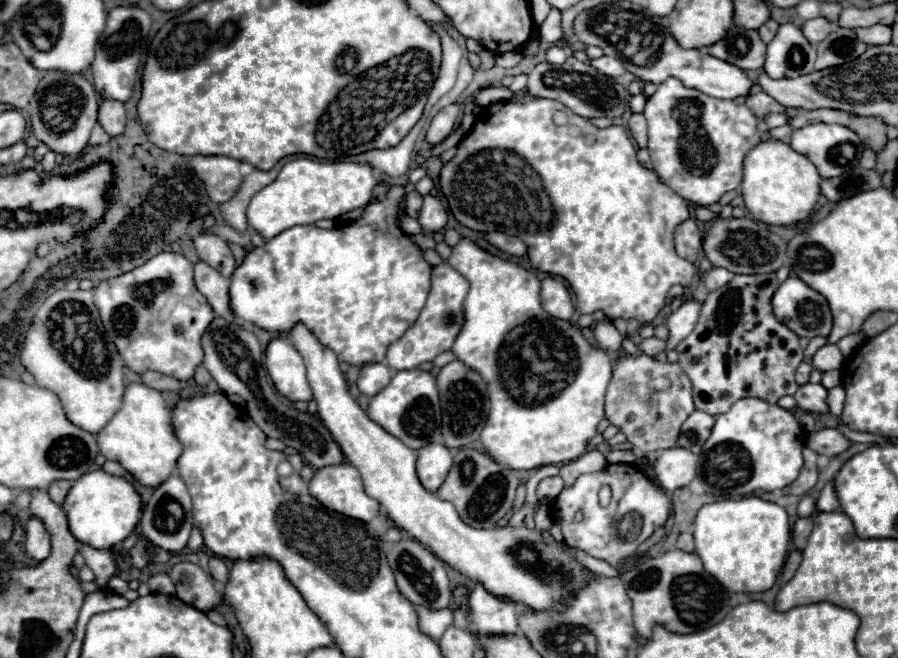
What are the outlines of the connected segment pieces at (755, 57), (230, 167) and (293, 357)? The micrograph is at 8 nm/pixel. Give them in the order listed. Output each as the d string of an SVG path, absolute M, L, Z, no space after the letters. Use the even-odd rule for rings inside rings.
M735 26L735 28L729 28L723 40L709 46L707 52L743 70L759 70L765 64L767 46L759 38L757 30L745 30Z
M195 154L189 156L189 166L193 168L193 172L197 172L197 178L205 184L209 198L217 204L229 200L243 180L239 162L227 156Z
M275 338L273 342L269 342L265 362L275 388L285 398L289 398L291 402L313 400L313 392L305 376L303 358L287 338Z

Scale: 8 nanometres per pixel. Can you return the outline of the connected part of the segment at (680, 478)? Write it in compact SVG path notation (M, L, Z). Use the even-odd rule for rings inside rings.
M675 446L661 452L661 456L653 462L653 470L659 484L673 492L677 488L689 486L689 482L697 476L697 456L685 448Z

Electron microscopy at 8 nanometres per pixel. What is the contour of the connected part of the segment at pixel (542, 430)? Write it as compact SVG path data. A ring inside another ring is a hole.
M463 238L453 248L447 264L471 284L465 298L465 324L451 350L487 382L491 414L481 432L481 444L487 454L513 470L537 470L547 464L565 464L585 454L589 440L597 434L597 426L605 418L605 392L613 376L611 356L591 346L577 326L559 322L541 308L541 282L523 266L489 254L469 238Z

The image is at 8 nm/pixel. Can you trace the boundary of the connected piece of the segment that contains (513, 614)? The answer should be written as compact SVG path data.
M477 584L475 590L469 596L469 624L457 624L457 612L455 612L455 626L465 628L473 634L515 634L517 628L517 604L511 600L505 600L501 596L493 596L483 588L483 584Z

